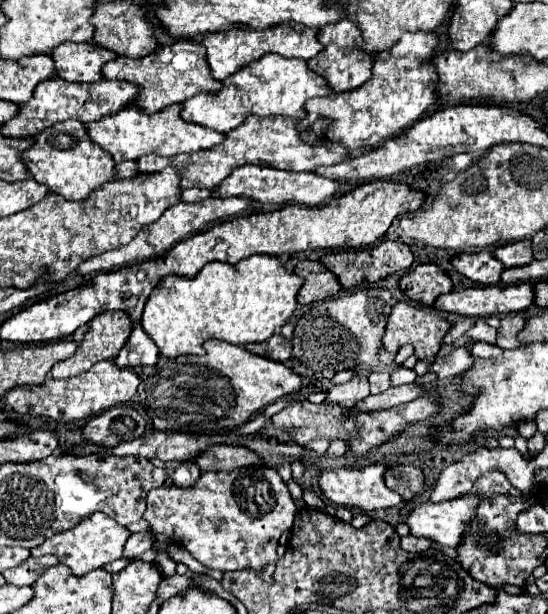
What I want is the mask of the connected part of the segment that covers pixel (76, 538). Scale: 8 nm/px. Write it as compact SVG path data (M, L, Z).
M94 512L92 516L78 522L78 526L74 526L66 532L54 534L52 538L46 538L40 546L32 548L30 552L32 552L32 556L52 554L58 558L60 564L66 564L74 576L84 576L96 568L102 568L104 564L108 564L112 560L118 560L122 556L128 536L130 536L130 532L124 526L120 526L116 520L112 520L110 516L106 516L102 512Z

